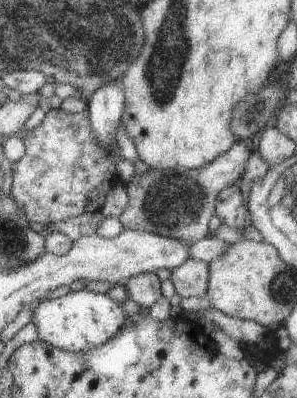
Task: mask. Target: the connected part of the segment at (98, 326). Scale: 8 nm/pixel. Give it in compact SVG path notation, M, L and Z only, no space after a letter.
M82 289L70 291L61 297L44 298L34 310L31 322L37 326L39 339L55 347L70 351L87 351L101 344L118 332L127 319L119 303L107 293L95 293Z

